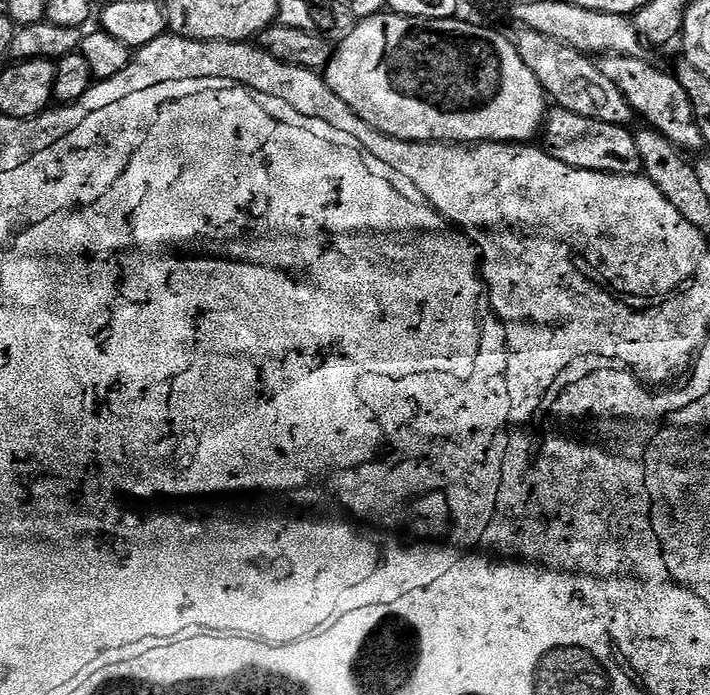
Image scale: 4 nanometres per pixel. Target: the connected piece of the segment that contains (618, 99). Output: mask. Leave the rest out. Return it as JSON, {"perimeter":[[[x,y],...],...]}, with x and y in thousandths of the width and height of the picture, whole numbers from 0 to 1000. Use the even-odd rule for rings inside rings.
{"perimeter":[[[732,40],[728,47],[724,62],[735,89],[746,95],[746,102],[752,112],[758,112],[768,140],[782,154],[820,164],[820,170],[837,170],[837,176],[889,180],[893,163],[887,147],[882,147],[876,129],[870,129],[870,124],[865,124],[865,118],[859,118],[859,112],[848,106],[844,91],[835,82],[824,81],[821,75],[792,60],[780,60],[780,55],[769,55],[769,49],[758,49],[745,40]]]}

